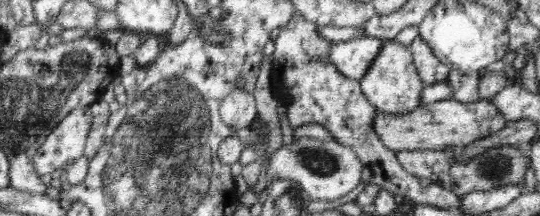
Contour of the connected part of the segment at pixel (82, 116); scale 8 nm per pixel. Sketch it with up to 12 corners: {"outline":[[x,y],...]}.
{"outline":[[89,106],[69,112],[33,159],[41,176],[66,170],[84,155]]}

